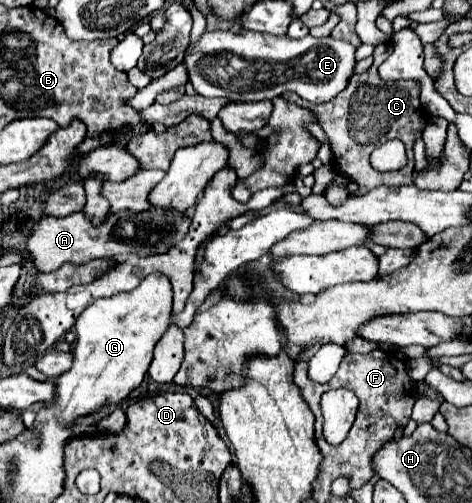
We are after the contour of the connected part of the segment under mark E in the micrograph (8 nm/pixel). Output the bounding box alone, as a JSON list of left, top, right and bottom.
[183,31,355,103]

